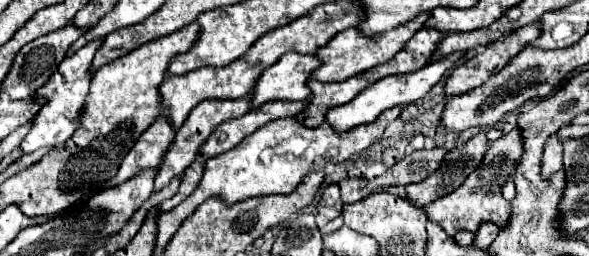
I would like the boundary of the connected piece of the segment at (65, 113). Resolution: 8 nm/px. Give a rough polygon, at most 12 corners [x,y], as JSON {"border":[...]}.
{"border":[[103,45],[63,59],[37,95],[49,99],[21,143],[23,153],[61,147],[79,127]]}

